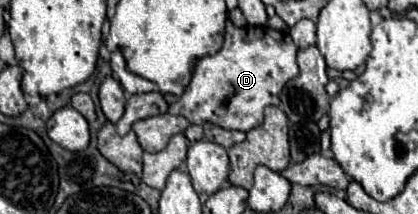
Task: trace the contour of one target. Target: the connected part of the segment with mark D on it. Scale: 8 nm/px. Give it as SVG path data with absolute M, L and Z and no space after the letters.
M227 20L225 42L223 42L221 50L213 56L199 58L189 86L185 88L183 96L175 104L169 106L169 114L185 116L193 124L211 122L211 124L221 126L225 130L249 132L263 122L265 106L271 106L271 104L277 106L279 104L279 92L283 90L287 80L291 80L293 76L299 74L295 58L297 58L297 46L293 44L293 40L287 32L279 32L279 30L273 30L267 26L263 26L263 28L251 28L251 26L235 28Z

